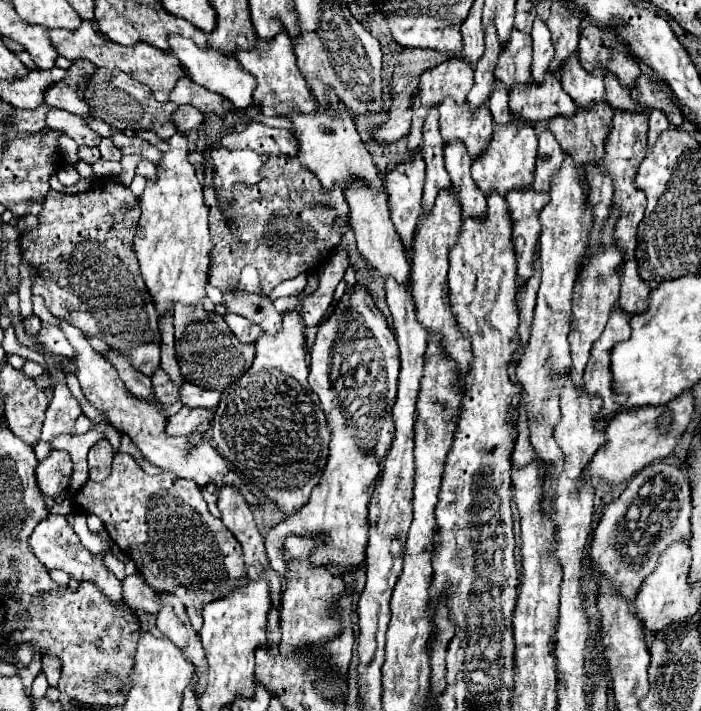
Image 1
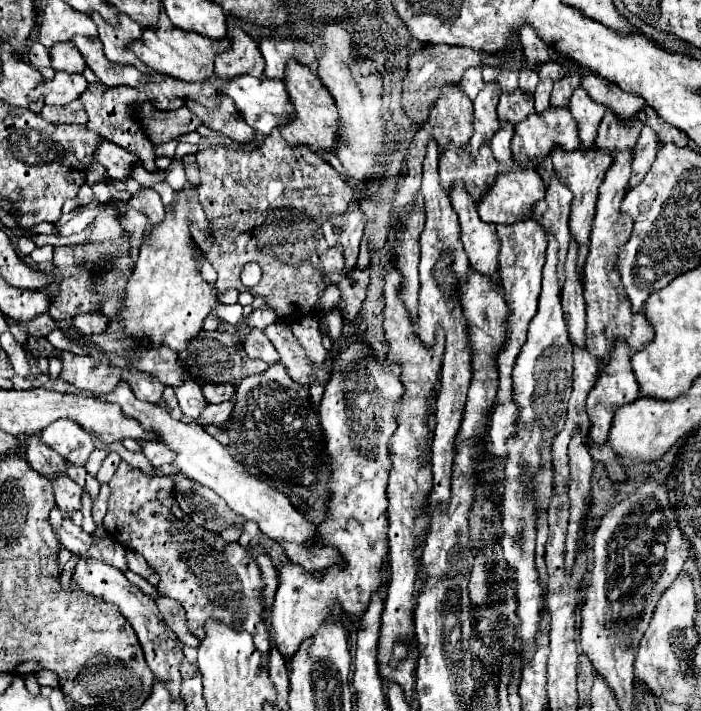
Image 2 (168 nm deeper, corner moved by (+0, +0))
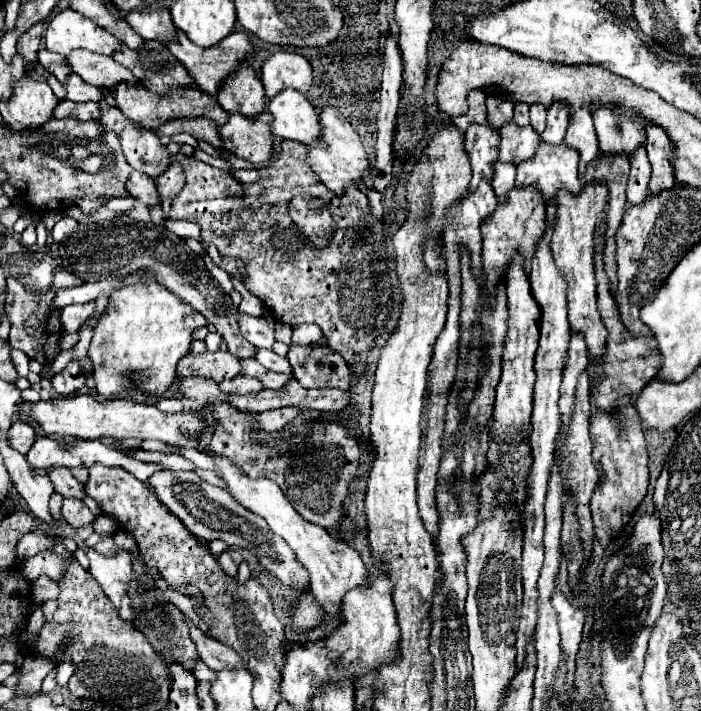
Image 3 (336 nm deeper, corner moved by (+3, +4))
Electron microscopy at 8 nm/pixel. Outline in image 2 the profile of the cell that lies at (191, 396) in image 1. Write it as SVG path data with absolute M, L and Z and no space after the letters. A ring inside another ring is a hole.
M221 383L221 385L203 385L203 393L205 393L205 399L209 403L223 403L223 401L229 401L235 393L235 385L229 385L229 383Z

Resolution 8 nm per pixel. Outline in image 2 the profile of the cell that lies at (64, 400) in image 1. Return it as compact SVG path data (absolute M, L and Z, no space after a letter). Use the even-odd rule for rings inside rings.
M65 419L51 423L41 433L41 441L77 467L85 467L87 457L95 449L91 437L79 425Z

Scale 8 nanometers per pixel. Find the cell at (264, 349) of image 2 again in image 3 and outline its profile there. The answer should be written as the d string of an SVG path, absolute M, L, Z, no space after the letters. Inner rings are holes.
M258 349L256 355L254 355L254 359L256 359L258 363L262 363L262 365L264 365L266 369L270 369L270 371L290 373L290 363L286 361L286 357L280 357L280 355L276 355L274 351L270 351L270 349Z

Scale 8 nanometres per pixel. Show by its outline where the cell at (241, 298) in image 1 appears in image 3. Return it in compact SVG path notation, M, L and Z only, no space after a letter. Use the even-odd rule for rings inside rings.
M292 343L286 357L292 365L292 375L306 389L310 387L348 389L352 385L352 375L348 371L346 361L338 351L330 349L328 345L304 347Z

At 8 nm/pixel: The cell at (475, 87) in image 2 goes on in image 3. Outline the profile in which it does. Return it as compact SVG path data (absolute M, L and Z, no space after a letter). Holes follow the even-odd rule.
M482 89L470 91L470 95L468 95L468 113L464 113L460 117L454 117L452 121L454 121L454 125L462 127L464 131L470 123L486 121L486 95L484 95L484 91Z

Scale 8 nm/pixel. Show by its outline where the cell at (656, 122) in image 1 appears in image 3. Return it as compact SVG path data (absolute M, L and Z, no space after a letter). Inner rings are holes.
M640 145L636 151L630 153L630 177L628 177L628 201L638 203L642 197L646 197L650 181L650 161L646 155L644 145Z

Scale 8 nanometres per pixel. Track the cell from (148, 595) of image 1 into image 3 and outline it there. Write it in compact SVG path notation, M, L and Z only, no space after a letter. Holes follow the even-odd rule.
M182 615L182 623L188 627L190 639L192 639L194 645L196 645L196 651L198 651L200 659L202 659L210 669L218 671L218 669L224 669L226 665L244 667L242 659L238 657L236 651L232 651L232 649L226 647L226 645L218 645L218 641L206 637L206 635L188 619L188 615Z

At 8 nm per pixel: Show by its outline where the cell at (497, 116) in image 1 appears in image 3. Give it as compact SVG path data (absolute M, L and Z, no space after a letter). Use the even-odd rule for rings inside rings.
M500 159L494 161L494 179L492 179L492 185L494 185L494 191L498 193L498 199L504 201L506 199L506 193L514 187L514 177L516 177L516 165L514 163L502 163Z

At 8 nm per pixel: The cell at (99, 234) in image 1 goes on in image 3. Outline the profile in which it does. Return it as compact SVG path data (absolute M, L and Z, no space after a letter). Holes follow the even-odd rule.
M216 351L216 353L202 353L202 355L184 355L176 365L178 377L204 377L214 379L216 383L236 377L240 373L240 359L232 353Z

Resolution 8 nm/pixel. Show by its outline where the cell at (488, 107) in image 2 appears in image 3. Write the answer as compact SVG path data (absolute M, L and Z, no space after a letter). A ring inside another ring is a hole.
M472 123L466 129L466 151L470 153L470 163L472 163L472 181L470 187L476 189L478 181L482 177L492 179L492 161L498 157L498 129L494 129L490 123L478 125Z

